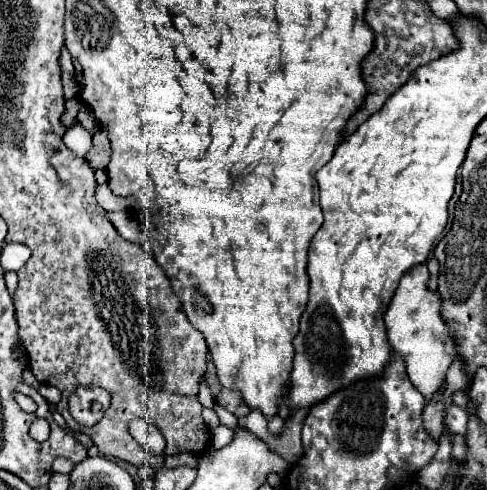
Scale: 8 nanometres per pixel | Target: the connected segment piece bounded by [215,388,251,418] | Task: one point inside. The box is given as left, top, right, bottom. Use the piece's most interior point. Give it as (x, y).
(230, 400)

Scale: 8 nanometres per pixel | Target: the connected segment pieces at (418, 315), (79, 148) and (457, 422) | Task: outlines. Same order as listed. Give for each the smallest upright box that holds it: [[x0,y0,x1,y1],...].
[[383,264,457,402],[63,124,91,160],[445,406,469,434]]

